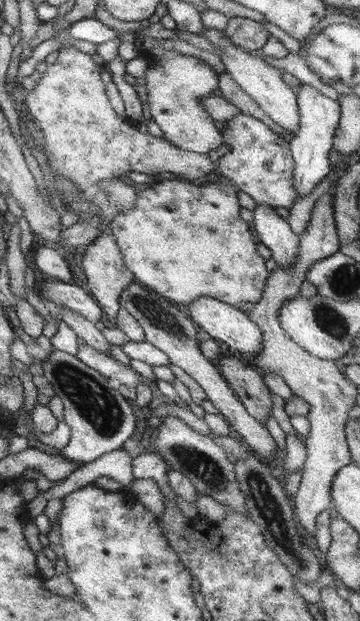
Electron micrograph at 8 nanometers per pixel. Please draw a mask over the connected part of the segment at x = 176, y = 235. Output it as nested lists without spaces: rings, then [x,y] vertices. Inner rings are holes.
[[[221,175],[200,184],[165,176],[159,183],[139,192],[134,207],[118,213],[110,221],[110,225],[121,247],[127,269],[134,274],[134,280],[141,286],[154,290],[176,305],[191,304],[191,301],[201,296],[209,296],[229,305],[250,307],[262,299],[269,271],[265,267],[265,259],[257,252],[257,241],[249,224],[239,217],[239,211],[241,207],[237,201],[237,186]],[[207,205],[209,209],[219,209],[221,205],[221,209],[225,209],[225,217],[219,219],[205,213]]]

